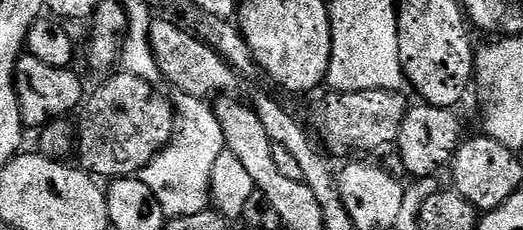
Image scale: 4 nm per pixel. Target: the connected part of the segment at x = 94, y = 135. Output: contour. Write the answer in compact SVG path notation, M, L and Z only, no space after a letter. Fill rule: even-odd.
M127 72L119 73L113 73L113 78L102 83L93 94L91 91L80 122L79 165L100 180L139 175L172 141L178 129L173 103L167 102L153 83Z

